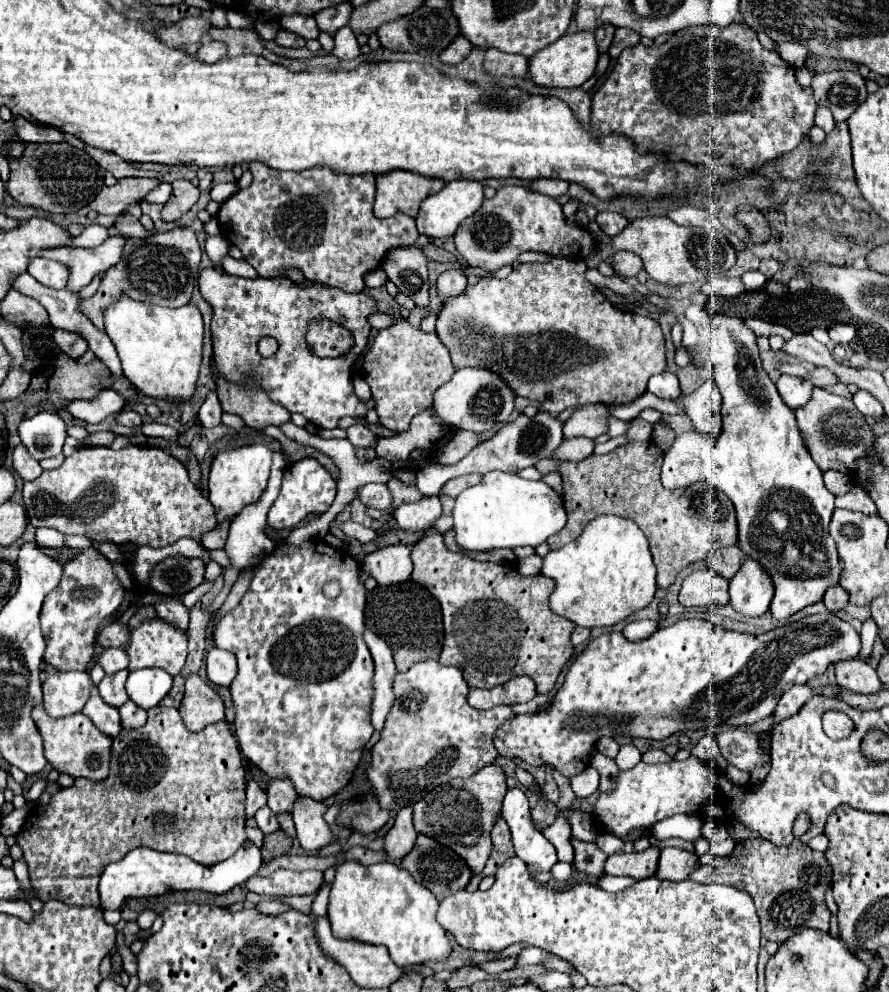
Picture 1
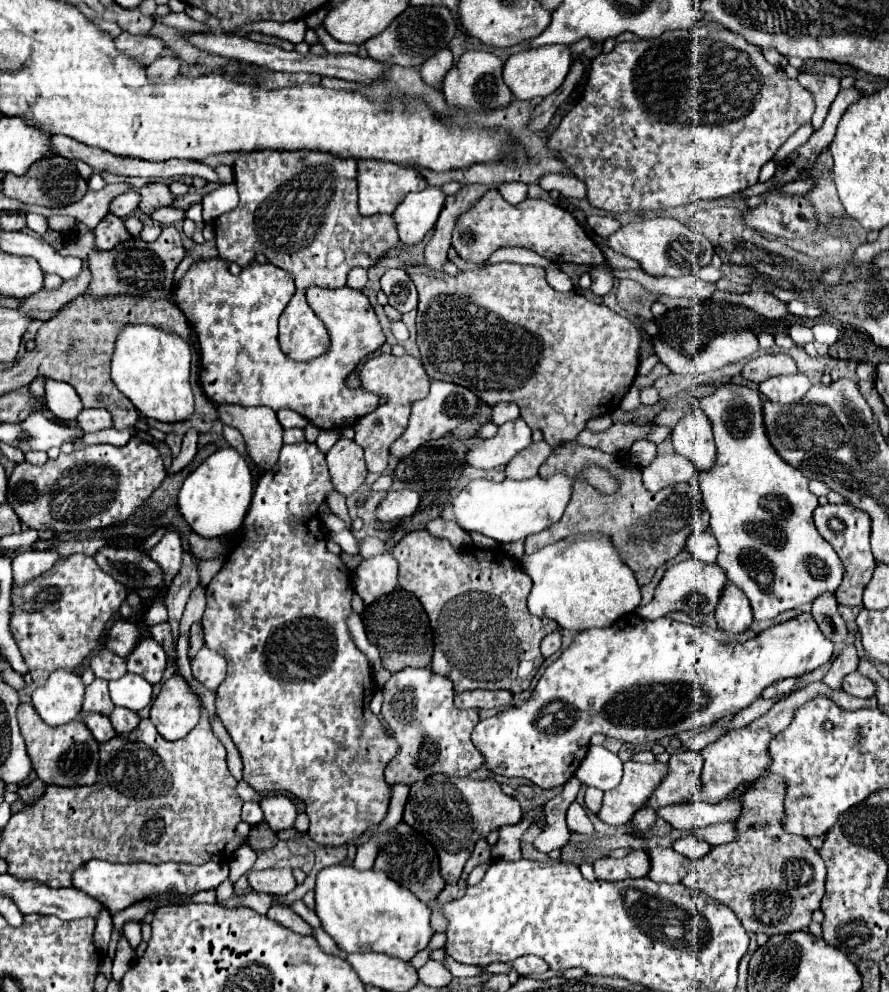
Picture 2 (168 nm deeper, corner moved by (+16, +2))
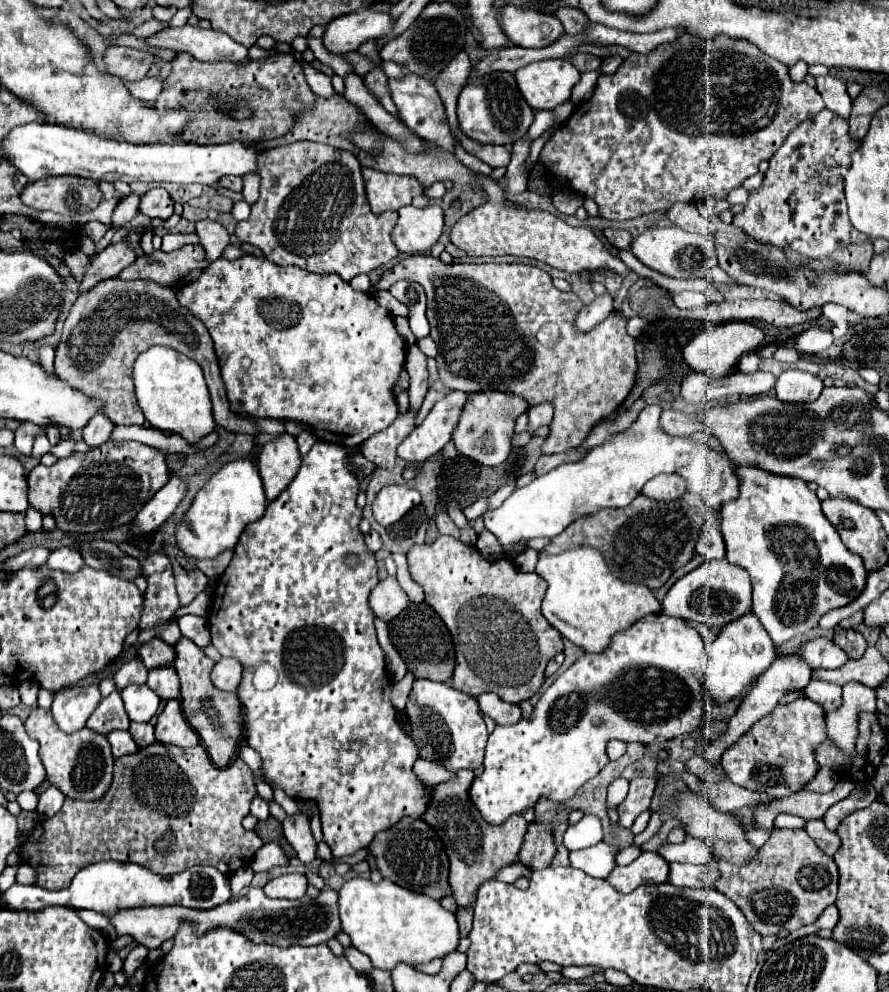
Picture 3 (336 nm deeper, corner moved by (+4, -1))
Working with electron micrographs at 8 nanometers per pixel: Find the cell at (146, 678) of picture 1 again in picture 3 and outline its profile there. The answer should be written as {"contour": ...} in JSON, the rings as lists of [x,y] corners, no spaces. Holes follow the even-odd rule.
{"contour":[[[128,685],[120,695],[132,721],[150,721],[158,711],[160,697],[148,685]]]}

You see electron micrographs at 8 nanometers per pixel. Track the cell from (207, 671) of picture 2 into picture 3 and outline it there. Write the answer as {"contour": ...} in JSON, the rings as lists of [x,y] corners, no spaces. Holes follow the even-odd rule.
{"contour":[[[222,657],[212,669],[212,683],[222,691],[236,691],[242,679],[242,665],[236,659]]]}

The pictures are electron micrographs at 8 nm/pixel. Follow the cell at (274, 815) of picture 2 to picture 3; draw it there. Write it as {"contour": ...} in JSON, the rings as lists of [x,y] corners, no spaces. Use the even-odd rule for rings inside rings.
{"contour":[[[304,813],[288,815],[282,821],[282,829],[284,829],[286,841],[294,847],[300,861],[306,861],[308,865],[310,861],[316,859],[316,841],[310,831],[310,821]]]}

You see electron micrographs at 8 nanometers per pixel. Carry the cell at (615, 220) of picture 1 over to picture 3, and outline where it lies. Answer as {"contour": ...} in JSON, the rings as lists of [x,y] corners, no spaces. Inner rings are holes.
{"contour":[[[604,229],[604,235],[616,249],[628,249],[630,247],[632,235],[626,229]]]}

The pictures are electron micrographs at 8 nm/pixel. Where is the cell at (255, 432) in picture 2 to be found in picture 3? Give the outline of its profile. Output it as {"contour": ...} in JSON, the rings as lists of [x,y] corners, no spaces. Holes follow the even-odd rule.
{"contour":[[[280,433],[274,441],[268,441],[258,455],[258,471],[264,483],[266,499],[272,501],[288,483],[292,475],[296,475],[296,467],[300,467],[300,453],[296,447],[296,439],[288,433]]]}

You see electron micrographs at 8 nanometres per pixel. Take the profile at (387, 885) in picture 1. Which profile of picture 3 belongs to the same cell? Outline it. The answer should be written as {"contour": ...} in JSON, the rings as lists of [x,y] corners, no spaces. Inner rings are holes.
{"contour":[[[352,877],[340,887],[338,897],[342,931],[350,935],[352,945],[366,953],[378,969],[392,969],[400,961],[410,965],[428,963],[436,957],[446,957],[458,947],[456,915],[446,911],[440,901],[408,891],[390,879],[372,883],[364,877]]]}

